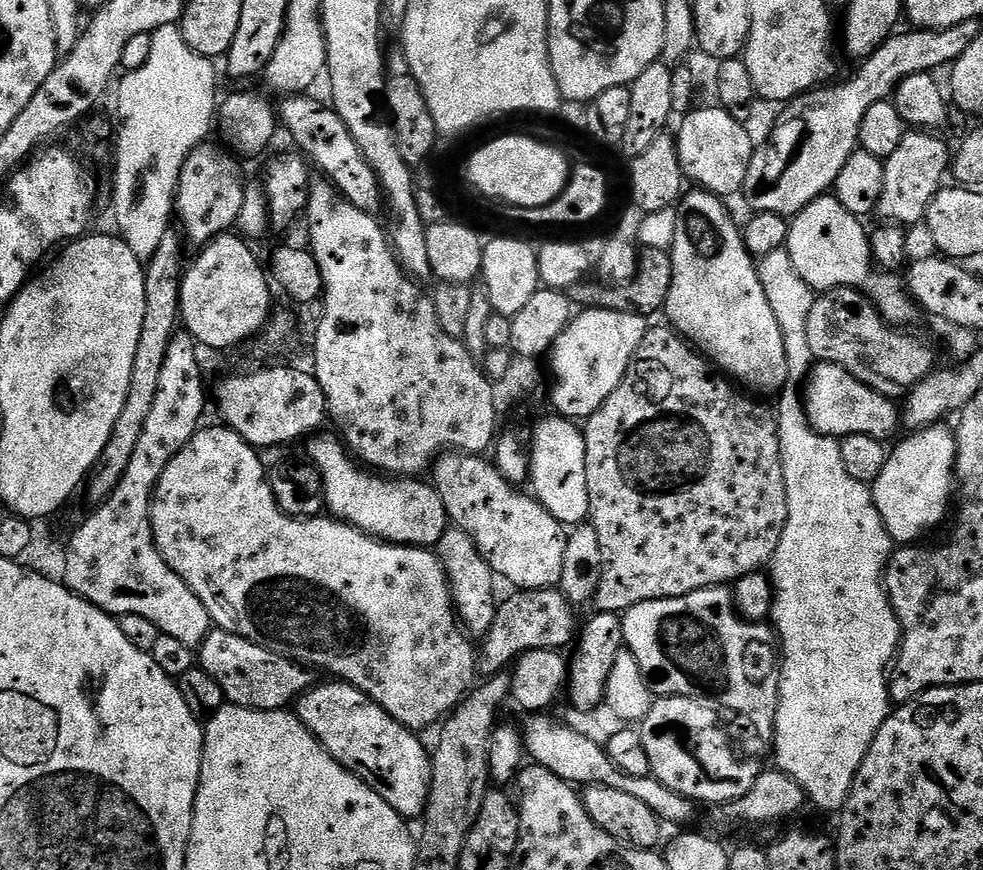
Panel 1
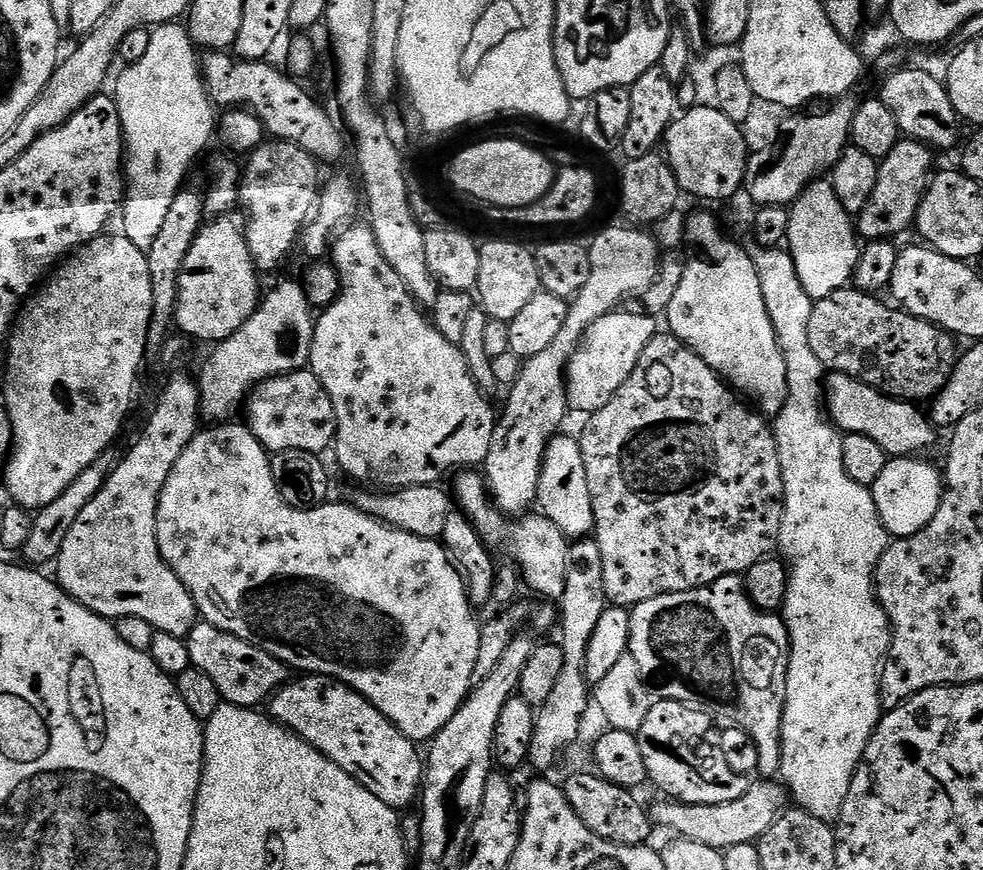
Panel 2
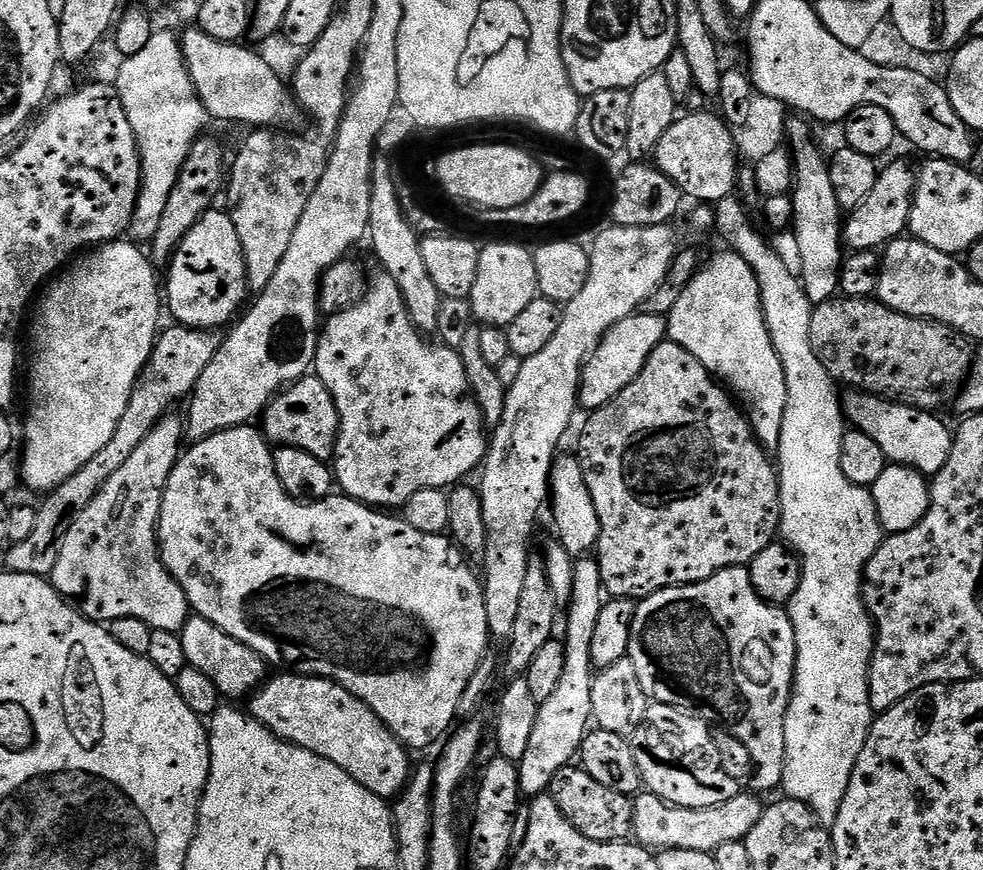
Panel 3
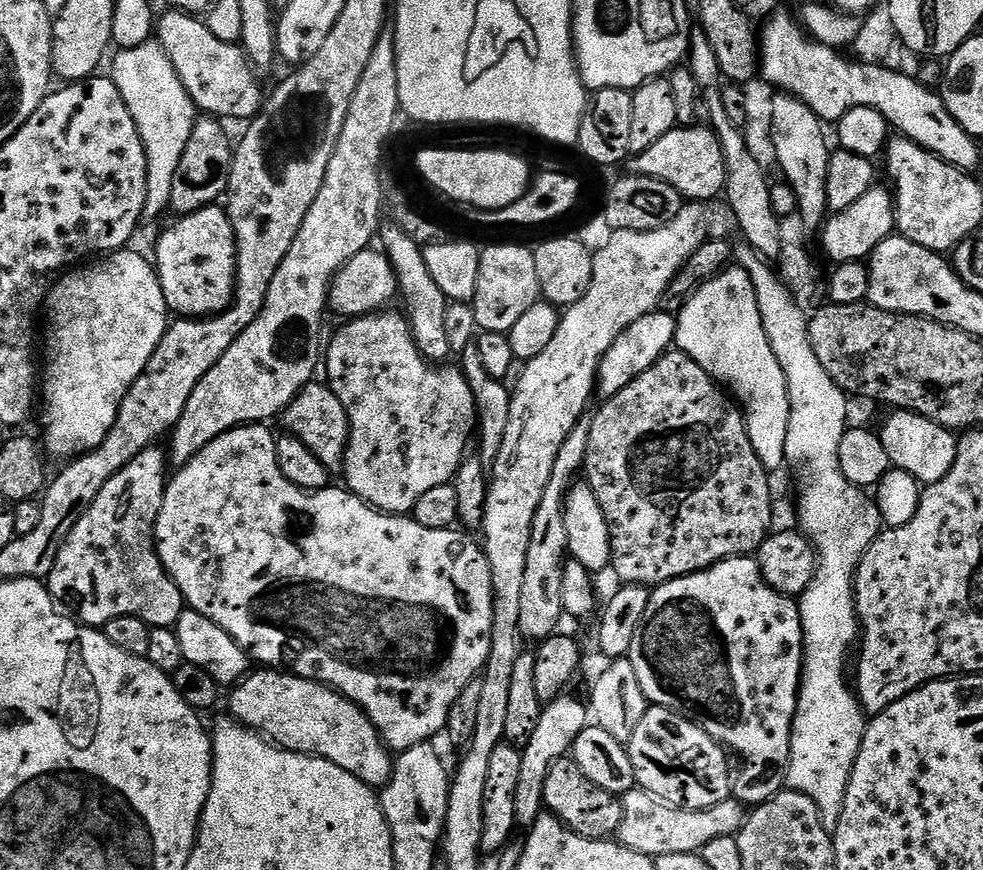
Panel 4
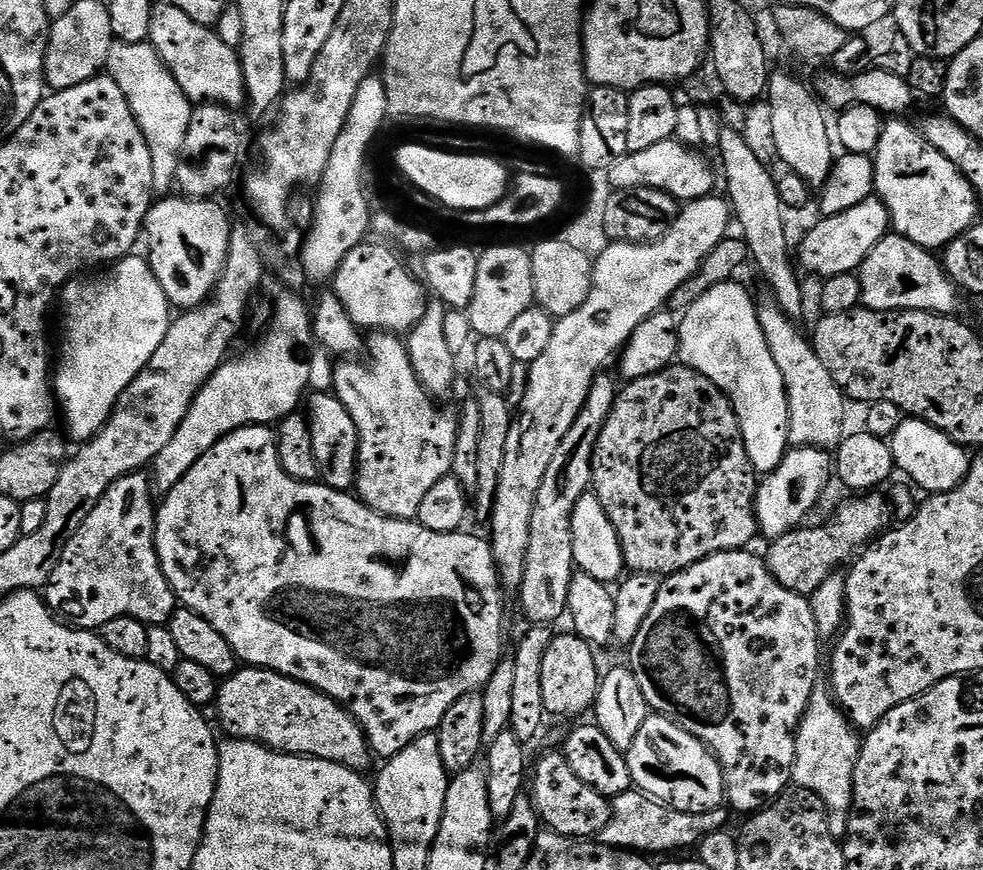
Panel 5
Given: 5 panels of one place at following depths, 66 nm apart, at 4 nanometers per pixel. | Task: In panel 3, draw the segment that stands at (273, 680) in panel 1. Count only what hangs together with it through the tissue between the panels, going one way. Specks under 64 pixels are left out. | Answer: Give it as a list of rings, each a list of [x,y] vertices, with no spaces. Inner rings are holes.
[[[195,614],[189,615],[184,623],[184,629],[179,632],[182,638],[182,647],[186,649],[186,658],[188,667],[194,670],[202,670],[214,686],[218,686],[221,697],[230,699],[232,702],[240,702],[245,698],[251,697],[256,689],[263,685],[266,677],[269,675],[270,668],[266,661],[260,657],[250,646],[238,642],[238,638],[230,638],[214,622]]]

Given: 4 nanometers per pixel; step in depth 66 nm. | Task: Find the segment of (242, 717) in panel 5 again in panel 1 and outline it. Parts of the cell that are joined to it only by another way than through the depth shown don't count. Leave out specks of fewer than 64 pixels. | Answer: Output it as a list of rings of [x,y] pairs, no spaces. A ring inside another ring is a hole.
[[[328,682],[303,692],[294,705],[297,718],[318,738],[320,745],[346,770],[350,770],[366,786],[370,786],[405,821],[423,817],[428,804],[432,781],[432,758],[429,749],[419,740],[417,733],[399,724],[382,706],[378,706],[366,693],[352,684]]]

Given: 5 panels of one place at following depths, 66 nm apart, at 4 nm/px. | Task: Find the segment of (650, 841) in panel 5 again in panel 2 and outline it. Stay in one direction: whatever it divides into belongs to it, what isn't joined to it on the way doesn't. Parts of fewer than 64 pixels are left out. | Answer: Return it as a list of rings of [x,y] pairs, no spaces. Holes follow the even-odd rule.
[[[760,778],[757,781],[757,784],[749,783],[742,798],[734,798],[734,802],[681,804],[671,798],[660,798],[650,808],[652,823],[657,829],[669,828],[681,840],[702,842],[702,846],[714,846],[721,850],[730,846],[756,844],[790,804],[787,787],[779,779]]]

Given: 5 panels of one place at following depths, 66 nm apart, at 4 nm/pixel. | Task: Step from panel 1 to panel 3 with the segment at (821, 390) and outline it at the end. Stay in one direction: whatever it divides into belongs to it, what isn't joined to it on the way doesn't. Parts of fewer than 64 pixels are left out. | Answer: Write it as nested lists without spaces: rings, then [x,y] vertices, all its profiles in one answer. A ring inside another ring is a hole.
[[[849,391],[842,400],[842,407],[847,423],[855,431],[866,434],[882,446],[882,454],[892,464],[901,464],[921,472],[931,478],[946,466],[952,449],[953,429],[947,428],[939,415],[924,412],[921,408],[911,408],[905,404],[896,404],[893,400],[883,400],[880,396],[870,396],[867,392]]]

